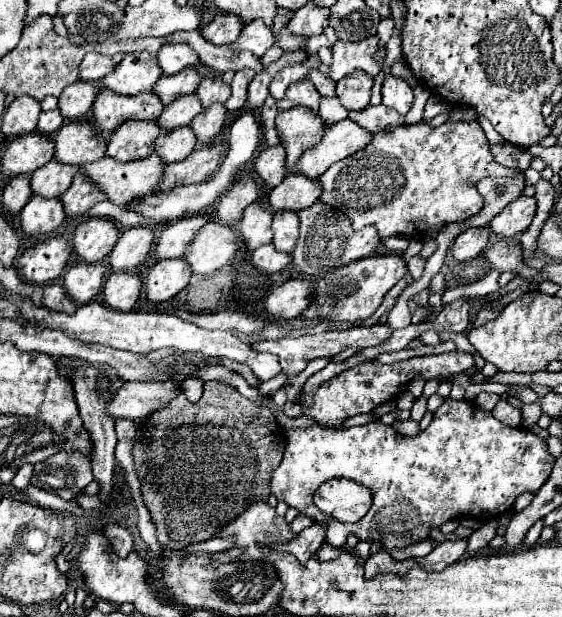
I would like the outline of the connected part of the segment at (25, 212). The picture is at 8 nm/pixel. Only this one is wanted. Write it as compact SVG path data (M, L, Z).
M34 195L20 211L20 225L24 233L32 237L54 231L64 219L66 219L66 213L62 209L62 201L46 199L40 195Z

